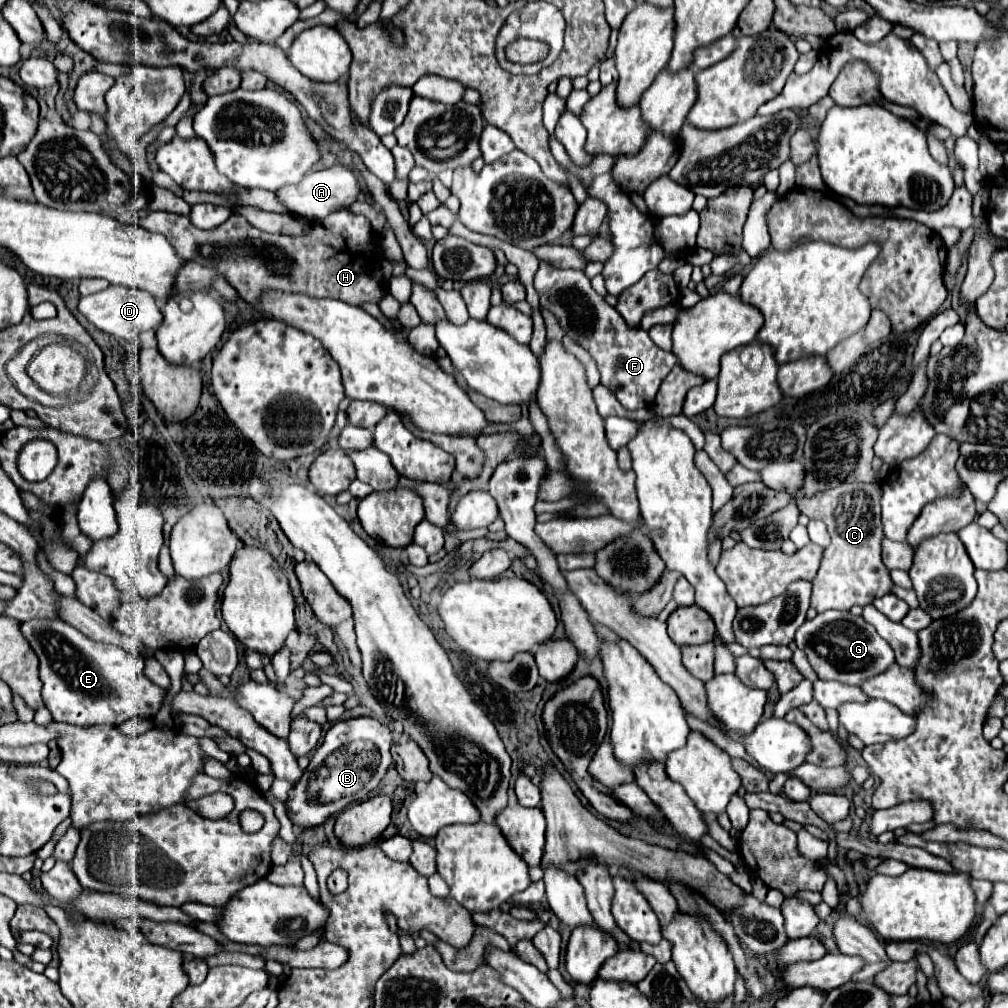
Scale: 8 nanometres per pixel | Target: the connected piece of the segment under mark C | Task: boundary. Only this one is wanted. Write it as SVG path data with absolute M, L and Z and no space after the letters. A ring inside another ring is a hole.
M842 484L834 490L814 494L814 498L798 498L798 510L808 518L818 518L828 526L832 544L824 550L824 558L816 578L812 580L812 608L826 610L850 610L854 604L866 606L882 594L890 594L894 582L890 570L882 564L880 544L884 540L880 522L880 484Z

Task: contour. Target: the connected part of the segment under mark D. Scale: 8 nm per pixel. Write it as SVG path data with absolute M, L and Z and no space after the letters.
M108 286L106 290L90 296L82 296L78 304L80 312L102 332L112 334L114 338L124 338L128 342L136 342L142 332L152 330L160 320L162 314L154 302L154 296L146 290L138 288L122 288L122 286Z

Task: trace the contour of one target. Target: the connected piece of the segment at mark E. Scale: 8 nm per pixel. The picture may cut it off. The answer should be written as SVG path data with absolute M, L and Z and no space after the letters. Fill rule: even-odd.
M28 620L22 624L22 632L40 660L40 680L44 684L42 698L46 708L52 712L54 720L68 722L74 726L118 726L132 718L154 718L158 714L166 690L154 684L150 678L146 678L144 662L140 656L130 654L118 646L94 642L62 620Z

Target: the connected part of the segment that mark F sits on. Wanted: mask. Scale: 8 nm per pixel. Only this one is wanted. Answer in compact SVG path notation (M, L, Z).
M540 262L538 272L534 274L534 286L540 294L540 304L560 320L566 336L592 354L602 374L602 384L616 394L618 402L626 410L650 408L662 380L676 366L676 356L658 348L646 330L628 326L618 310L594 292L590 278L582 270L554 270L554 266Z

